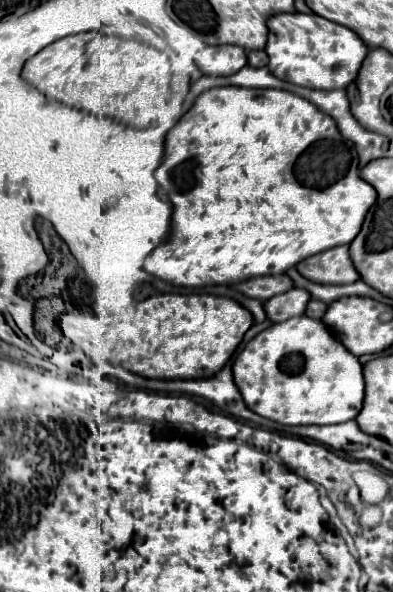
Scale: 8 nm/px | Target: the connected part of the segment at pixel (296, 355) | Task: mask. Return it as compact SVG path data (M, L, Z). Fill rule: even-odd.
M296 316L266 328L244 346L232 370L246 406L284 426L340 424L354 420L362 410L362 366L354 354L336 342L322 320Z

